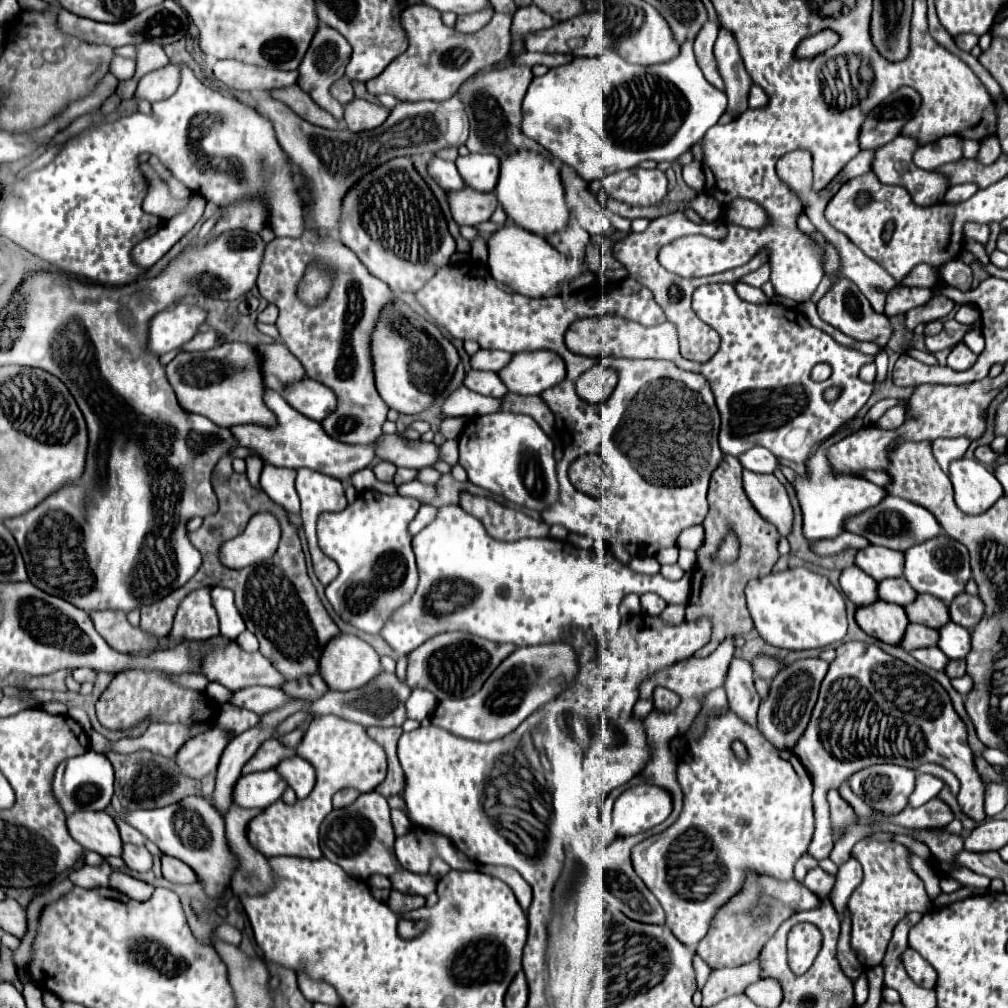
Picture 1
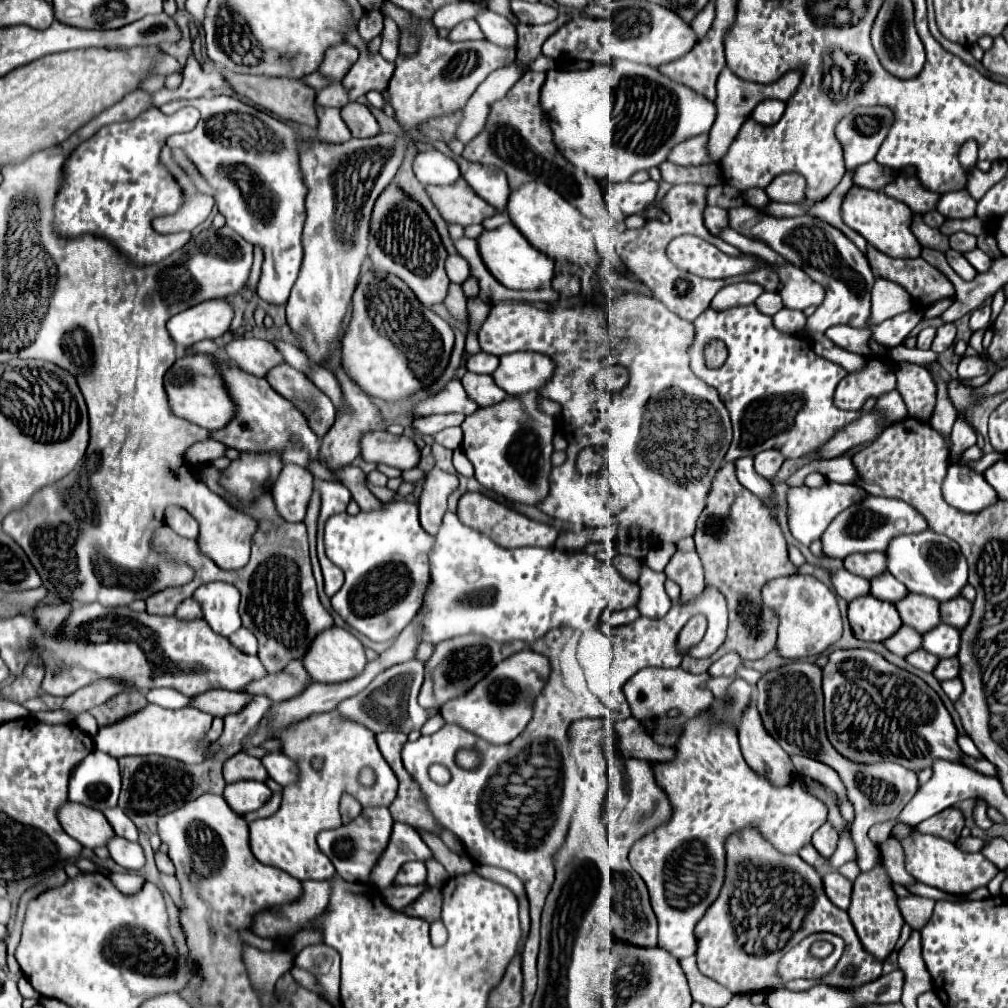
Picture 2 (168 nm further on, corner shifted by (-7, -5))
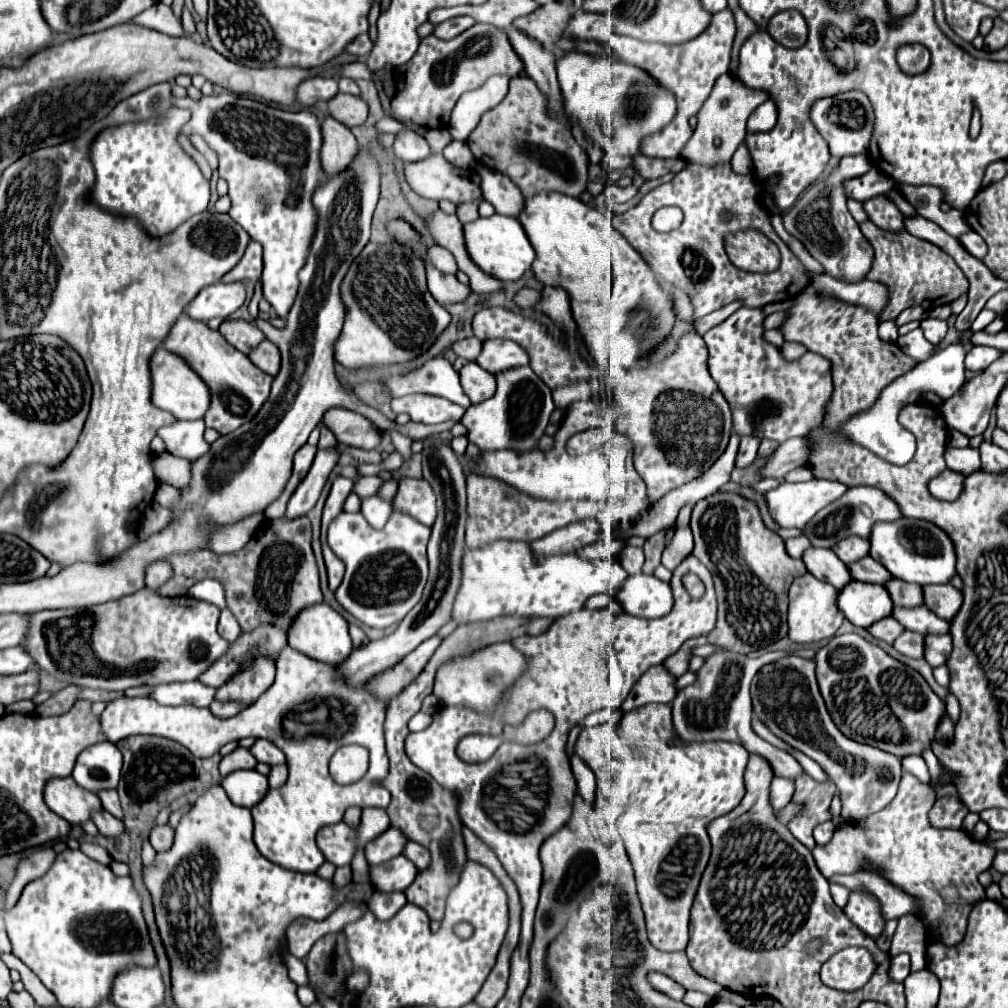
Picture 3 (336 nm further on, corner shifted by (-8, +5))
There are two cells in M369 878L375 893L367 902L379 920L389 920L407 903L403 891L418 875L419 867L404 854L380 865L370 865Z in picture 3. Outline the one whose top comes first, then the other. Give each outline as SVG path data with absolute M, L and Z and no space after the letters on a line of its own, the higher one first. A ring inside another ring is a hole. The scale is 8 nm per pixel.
M404 854L380 865L370 865L369 878L375 890L381 893L404 891L418 875L419 867Z
M376 890L374 895L369 898L367 906L379 920L389 920L406 903L407 898L403 891L381 893L381 891Z

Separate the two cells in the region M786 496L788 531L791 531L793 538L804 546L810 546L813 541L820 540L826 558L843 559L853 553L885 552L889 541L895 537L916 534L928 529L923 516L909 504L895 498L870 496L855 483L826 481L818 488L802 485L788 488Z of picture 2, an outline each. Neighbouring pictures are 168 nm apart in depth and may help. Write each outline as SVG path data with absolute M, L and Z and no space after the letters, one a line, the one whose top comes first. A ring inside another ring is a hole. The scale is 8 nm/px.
M826 481L818 488L809 488L802 485L788 488L787 500L787 525L788 531L801 545L810 546L813 541L820 540L825 529L846 508L852 504L858 504L868 496L868 492L857 487L855 483L838 483Z
M868 495L858 504L852 504L851 507L840 512L840 514L830 522L829 527L825 529L825 532L823 532L820 538L820 542L822 544L824 557L843 559L853 553L885 552L889 541L895 539L895 537L905 534L916 534L927 529L928 525L923 516L919 515L919 512L916 512L909 504L895 498Z

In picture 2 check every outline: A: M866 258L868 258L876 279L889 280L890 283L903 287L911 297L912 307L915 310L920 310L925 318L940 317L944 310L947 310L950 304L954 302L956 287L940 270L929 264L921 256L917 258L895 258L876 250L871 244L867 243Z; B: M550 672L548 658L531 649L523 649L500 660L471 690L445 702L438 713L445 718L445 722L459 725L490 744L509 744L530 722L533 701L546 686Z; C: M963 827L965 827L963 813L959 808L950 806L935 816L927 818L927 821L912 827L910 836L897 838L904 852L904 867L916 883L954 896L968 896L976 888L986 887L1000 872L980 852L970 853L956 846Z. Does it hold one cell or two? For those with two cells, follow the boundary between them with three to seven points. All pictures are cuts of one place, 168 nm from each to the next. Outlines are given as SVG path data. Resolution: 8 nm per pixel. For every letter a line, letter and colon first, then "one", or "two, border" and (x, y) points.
A: two, border (953, 299), (944, 298), (938, 300), (922, 312)
B: one
C: two, border (916, 827), (923, 833), (937, 835), (955, 843)

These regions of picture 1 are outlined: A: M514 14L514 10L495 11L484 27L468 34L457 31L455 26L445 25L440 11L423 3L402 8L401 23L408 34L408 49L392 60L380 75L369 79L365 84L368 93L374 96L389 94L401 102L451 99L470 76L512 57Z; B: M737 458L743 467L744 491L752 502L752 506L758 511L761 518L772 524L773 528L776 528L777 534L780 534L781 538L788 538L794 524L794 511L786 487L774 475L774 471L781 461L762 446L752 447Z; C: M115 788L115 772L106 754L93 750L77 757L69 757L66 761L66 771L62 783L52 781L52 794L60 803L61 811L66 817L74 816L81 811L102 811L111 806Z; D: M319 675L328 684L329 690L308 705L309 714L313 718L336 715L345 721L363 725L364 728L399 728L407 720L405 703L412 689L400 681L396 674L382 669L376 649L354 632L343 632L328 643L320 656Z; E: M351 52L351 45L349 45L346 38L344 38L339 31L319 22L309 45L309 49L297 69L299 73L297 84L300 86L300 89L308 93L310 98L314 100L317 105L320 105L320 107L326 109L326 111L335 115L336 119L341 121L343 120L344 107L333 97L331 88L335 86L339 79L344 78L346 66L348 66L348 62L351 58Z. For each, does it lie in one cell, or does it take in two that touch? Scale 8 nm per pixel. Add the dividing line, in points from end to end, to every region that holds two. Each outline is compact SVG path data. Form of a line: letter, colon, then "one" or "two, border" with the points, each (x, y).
A: one
B: two, border (743, 469), (758, 473), (771, 472), (773, 474)
C: one
D: two, border (384, 671), (358, 689), (344, 691), (329, 690)
E: one

